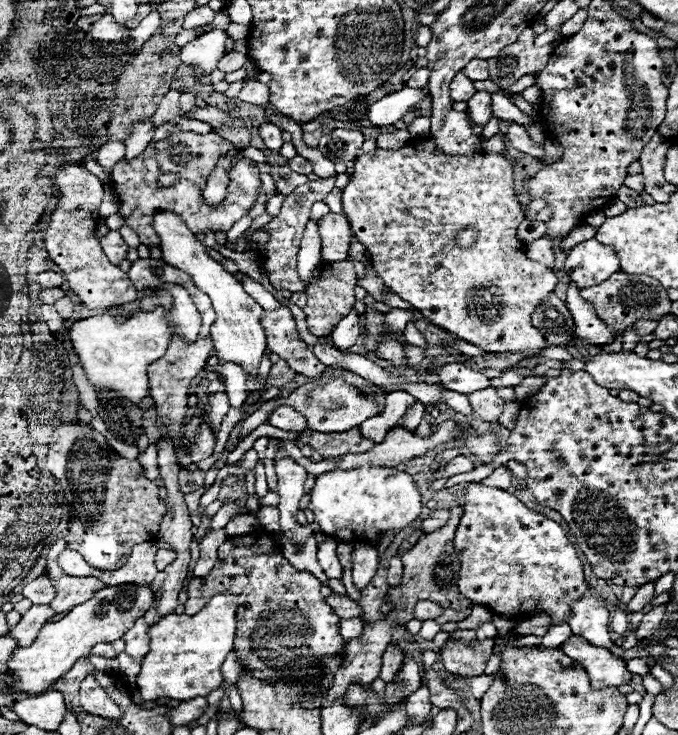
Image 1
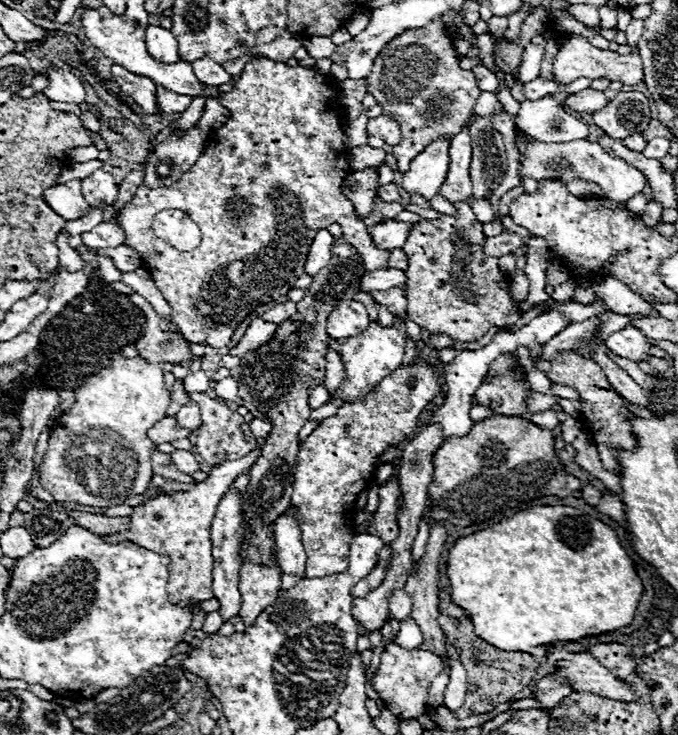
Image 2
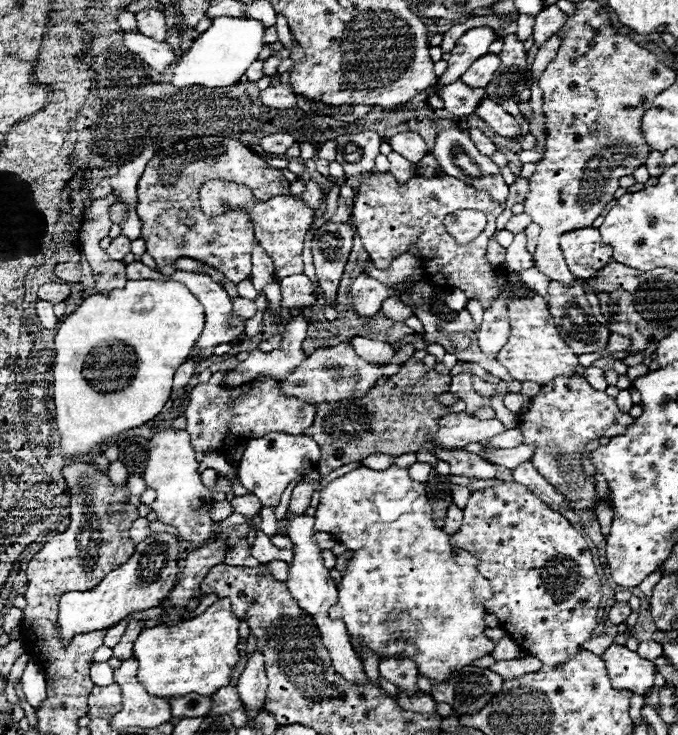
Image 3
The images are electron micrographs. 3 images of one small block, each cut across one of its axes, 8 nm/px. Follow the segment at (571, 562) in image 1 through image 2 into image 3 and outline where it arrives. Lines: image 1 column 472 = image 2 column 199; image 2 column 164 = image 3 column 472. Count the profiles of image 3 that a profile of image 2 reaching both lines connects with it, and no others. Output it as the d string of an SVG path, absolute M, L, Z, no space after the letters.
M502 482L498 486L472 492L472 496L468 500L468 506L464 508L464 522L462 522L460 530L450 536L450 546L454 550L466 550L466 552L470 552L470 554L474 554L478 558L478 562L480 562L478 564L478 570L480 570L480 574L484 578L488 578L492 582L492 590L494 590L494 598L482 602L482 606L486 606L488 614L494 614L500 620L500 626L506 632L510 632L510 636L520 644L520 648L526 654L540 658L548 666L560 666L560 664L568 662L570 658L574 658L574 654L580 652L580 644L584 644L584 642L588 642L592 638L592 630L596 628L596 614L598 614L598 608L600 608L600 586L602 584L600 584L600 578L596 574L596 568L594 568L594 562L592 562L592 554L590 554L590 550L586 546L586 540L584 540L584 536L564 516L560 516L558 512L550 510L526 486L516 484L516 482Z

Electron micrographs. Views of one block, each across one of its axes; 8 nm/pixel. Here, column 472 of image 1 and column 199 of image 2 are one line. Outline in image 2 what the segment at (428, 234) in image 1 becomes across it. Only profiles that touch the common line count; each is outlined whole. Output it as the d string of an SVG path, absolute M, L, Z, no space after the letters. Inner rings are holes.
M252 58L236 78L234 88L220 96L222 106L230 110L230 118L214 132L216 140L206 146L202 158L198 158L198 162L194 162L194 166L170 188L150 190L138 186L132 200L120 212L118 224L126 234L124 244L140 254L144 268L152 274L156 288L172 308L174 322L190 344L206 344L212 348L228 346L234 330L248 314L262 304L278 302L286 296L292 284L304 274L310 242L318 230L328 228L334 222L342 226L346 242L360 252L366 270L388 266L388 252L374 246L366 226L356 216L352 202L342 194L344 177L351 169L344 144L338 90L340 88L330 76L318 74L314 68ZM166 208L186 212L190 220L200 226L202 244L196 250L168 250L168 244L154 234L152 218Z

